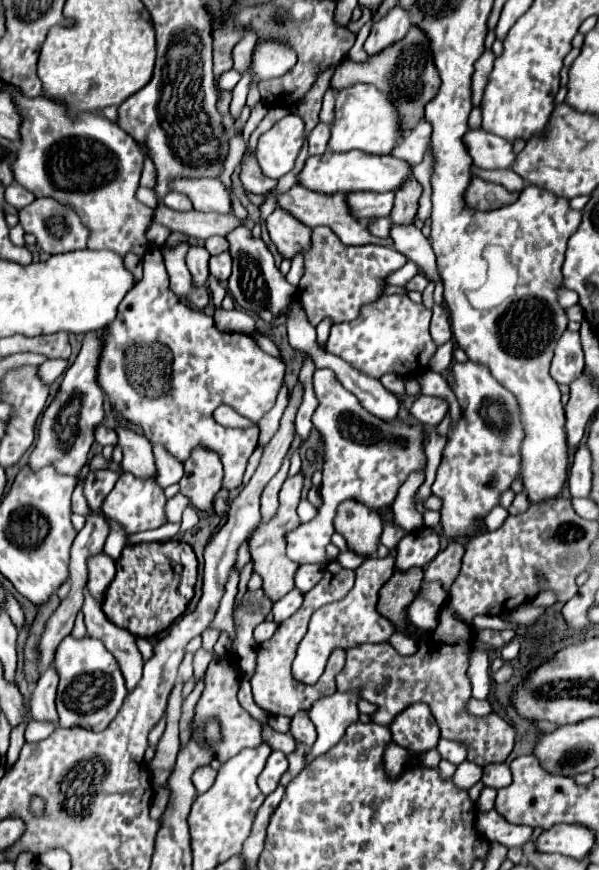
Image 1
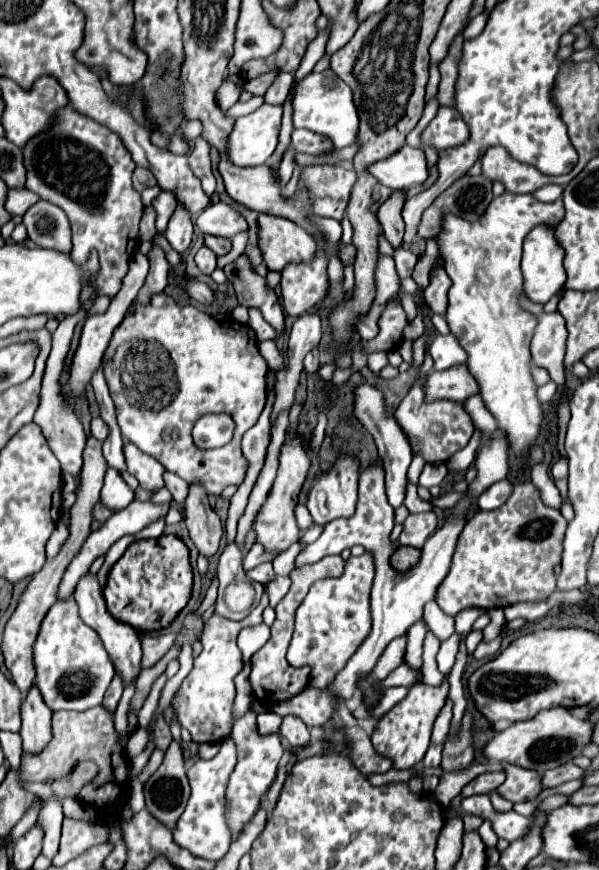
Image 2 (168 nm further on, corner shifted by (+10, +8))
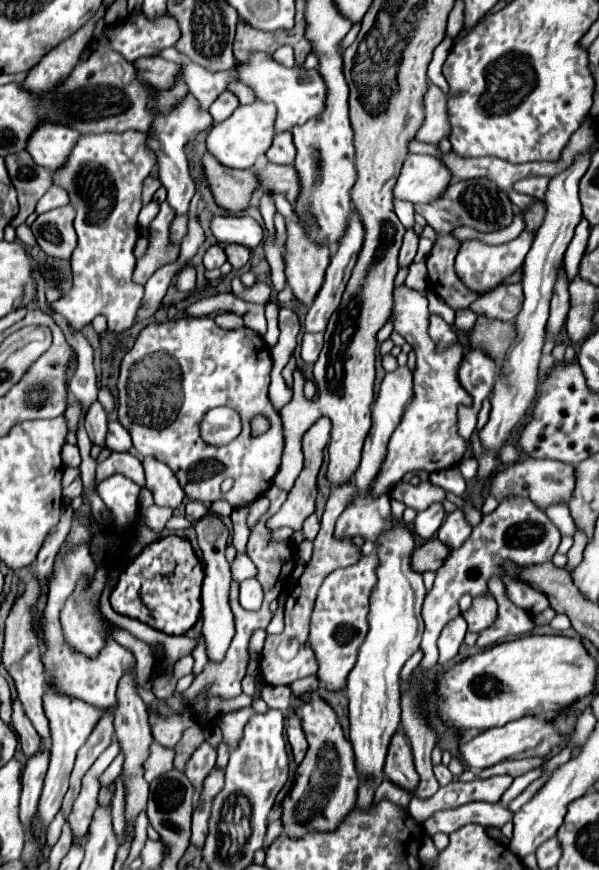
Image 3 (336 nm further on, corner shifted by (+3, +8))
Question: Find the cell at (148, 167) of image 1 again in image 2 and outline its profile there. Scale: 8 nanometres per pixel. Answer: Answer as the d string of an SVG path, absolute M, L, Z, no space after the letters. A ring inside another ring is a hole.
M136 168L132 180L134 180L136 192L142 192L144 188L150 188L150 186L156 186L158 184L156 178L154 178L154 174L150 170L146 170L146 168Z

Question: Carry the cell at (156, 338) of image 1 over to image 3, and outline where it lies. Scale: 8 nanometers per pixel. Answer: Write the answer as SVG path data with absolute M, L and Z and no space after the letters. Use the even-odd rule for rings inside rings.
M185 316L185 318L179 318L179 320L149 322L149 324L139 332L139 336L137 336L133 348L125 354L125 358L123 358L123 362L121 362L121 368L119 368L119 378L117 378L117 390L119 390L119 422L121 422L121 426L131 434L133 448L139 452L139 456L155 456L157 460L163 460L163 462L165 462L165 464L175 472L175 476L177 476L177 480L179 480L183 492L187 494L187 498L191 498L191 500L199 500L199 502L215 502L215 500L219 500L219 498L225 498L225 500L231 502L233 508L239 506L239 504L247 504L247 500L253 500L253 498L261 496L261 494L269 488L269 484L271 484L275 472L279 470L281 452L283 452L281 418L279 418L279 414L271 408L269 394L267 394L271 366L273 366L273 362L271 362L271 354L269 354L269 346L267 346L267 342L261 338L261 334L257 334L257 332L251 330L251 328L245 328L245 326L243 326L243 328L237 328L237 330L223 330L223 328L219 328L219 326L213 322L213 318L209 318L209 316L207 316L207 318ZM215 406L229 406L229 408L237 410L239 416L241 416L241 422L243 422L243 432L241 432L241 434L239 434L231 444L227 444L227 446L219 446L219 448L205 444L205 442L201 440L201 436L199 436L199 430L197 430L201 418L203 418L211 408L215 408ZM257 416L265 416L265 418L269 420L271 426L269 426L269 430L263 432L261 436L251 436L251 422L253 422L253 418L257 418ZM227 478L233 480L233 486L231 486L231 490L223 492L221 486L223 486L223 482L225 482Z

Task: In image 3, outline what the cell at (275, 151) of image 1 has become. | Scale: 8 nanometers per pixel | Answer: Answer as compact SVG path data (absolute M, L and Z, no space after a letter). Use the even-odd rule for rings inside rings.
M257 102L239 106L227 120L215 124L207 136L207 148L215 158L231 168L253 168L257 158L267 154L275 138L275 106Z

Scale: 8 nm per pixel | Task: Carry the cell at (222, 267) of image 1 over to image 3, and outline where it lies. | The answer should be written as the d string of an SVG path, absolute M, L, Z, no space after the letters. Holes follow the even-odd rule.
M213 244L213 246L207 250L207 254L205 254L205 258L203 258L203 264L205 264L207 270L213 270L213 268L221 268L225 260L227 260L227 258L225 258L223 248L221 248L219 244Z

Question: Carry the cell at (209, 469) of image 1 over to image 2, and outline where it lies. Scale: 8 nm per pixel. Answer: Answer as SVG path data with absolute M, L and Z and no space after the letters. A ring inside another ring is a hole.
M190 484L190 494L184 506L184 522L198 552L206 558L214 556L220 548L224 526L218 514L210 508L204 488L200 488L198 484Z

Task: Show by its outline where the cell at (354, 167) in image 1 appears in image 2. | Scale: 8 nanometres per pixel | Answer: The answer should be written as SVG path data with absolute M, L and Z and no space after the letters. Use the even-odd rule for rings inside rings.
M408 144L390 158L374 162L368 172L376 176L382 186L388 186L392 190L408 190L412 186L424 184L428 178L424 150L412 148Z

